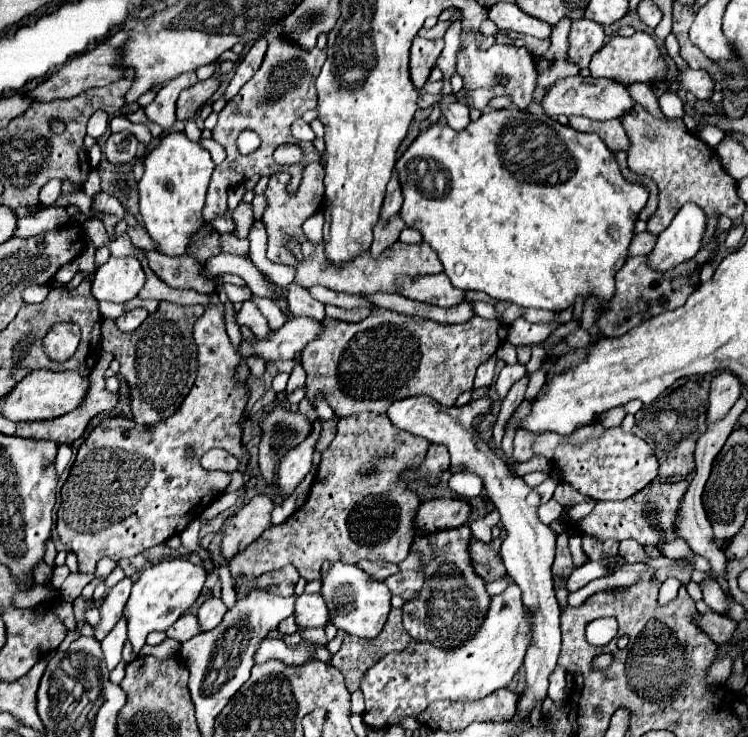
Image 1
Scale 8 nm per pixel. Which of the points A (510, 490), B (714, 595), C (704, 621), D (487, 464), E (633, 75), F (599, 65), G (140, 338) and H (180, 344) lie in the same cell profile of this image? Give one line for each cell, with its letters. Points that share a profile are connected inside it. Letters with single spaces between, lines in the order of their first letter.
A D
B
C
E F
G H

